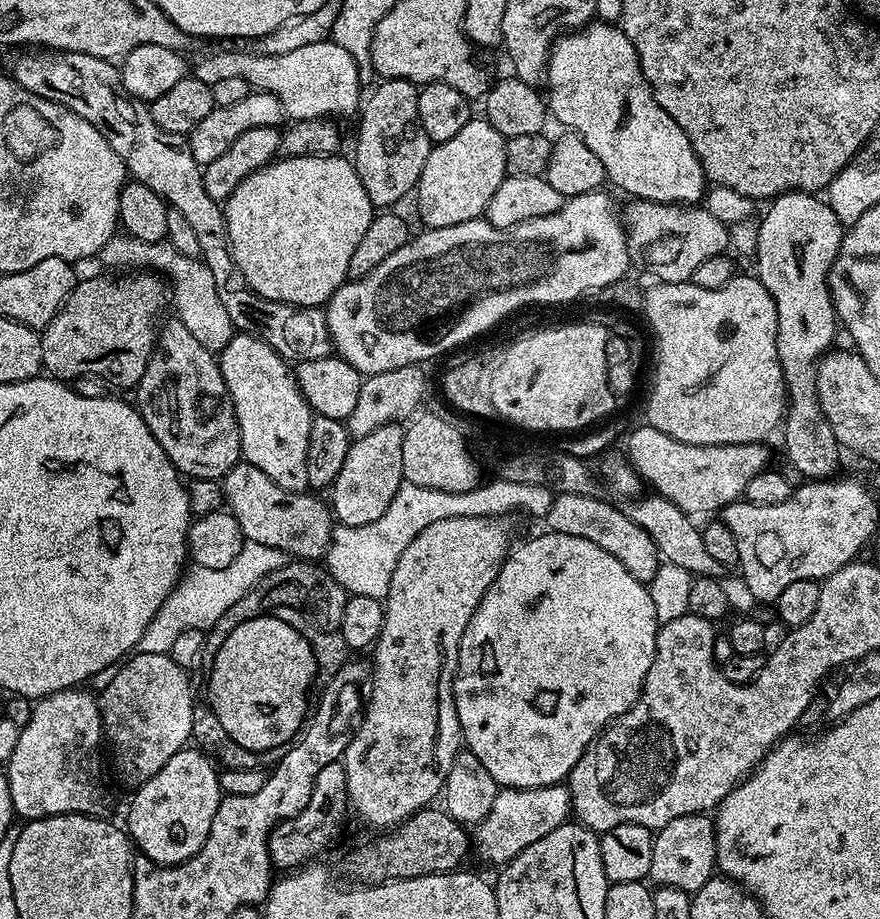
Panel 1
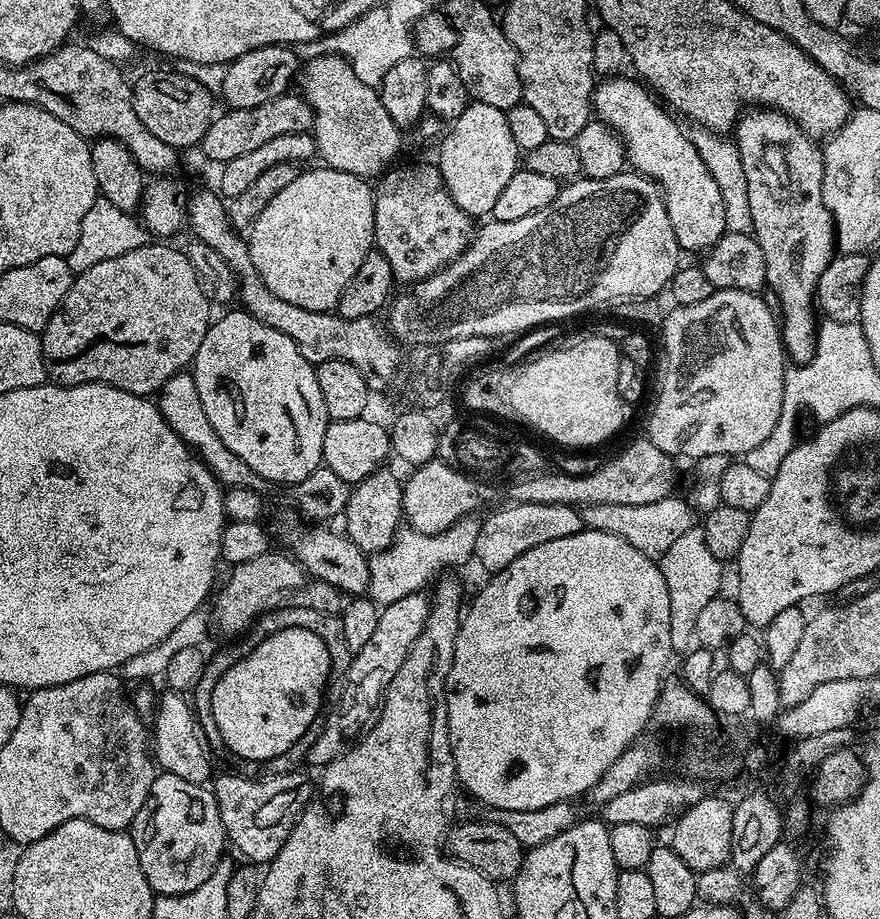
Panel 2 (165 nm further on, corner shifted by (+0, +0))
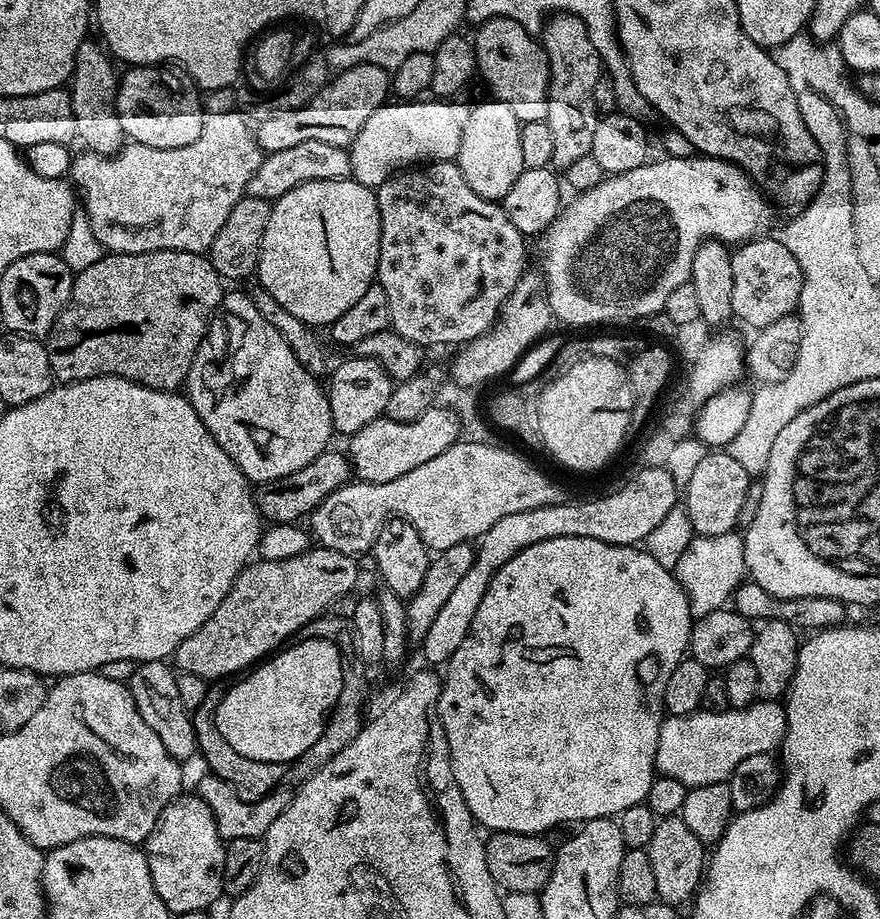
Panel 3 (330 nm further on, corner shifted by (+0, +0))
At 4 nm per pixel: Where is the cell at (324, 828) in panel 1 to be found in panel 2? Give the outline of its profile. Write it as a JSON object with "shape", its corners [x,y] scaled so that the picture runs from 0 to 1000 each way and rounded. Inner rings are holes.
{"shape":[[[276,842],[249,844],[243,849],[243,865],[258,917],[263,922],[265,918],[277,930],[278,937],[292,942],[303,941],[316,925],[320,925],[332,898],[350,878],[356,854],[353,857],[344,853],[336,844],[309,844],[306,849],[283,847]]]}

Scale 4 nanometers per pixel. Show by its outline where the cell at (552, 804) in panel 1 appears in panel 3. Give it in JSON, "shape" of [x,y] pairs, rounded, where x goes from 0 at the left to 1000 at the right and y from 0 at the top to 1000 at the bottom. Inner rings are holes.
{"shape":[[[867,760],[847,770],[830,770],[822,773],[797,773],[785,775],[783,779],[759,779],[751,787],[748,816],[745,817],[747,841],[768,848],[781,859],[802,855],[803,853],[824,852],[835,839],[841,829],[857,822],[877,820],[886,813],[893,799],[892,767],[880,762]]]}

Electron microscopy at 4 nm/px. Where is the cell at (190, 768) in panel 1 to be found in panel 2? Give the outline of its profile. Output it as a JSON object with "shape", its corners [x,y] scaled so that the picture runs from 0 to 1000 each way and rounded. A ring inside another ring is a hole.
{"shape":[[[183,839],[170,855],[170,864],[166,873],[161,873],[161,881],[157,881],[149,894],[148,909],[157,925],[161,951],[166,951],[166,960],[170,960],[177,975],[206,975],[225,968],[225,964],[243,951],[248,938],[256,930],[257,911],[244,865],[233,854],[211,851],[211,847],[202,847],[202,842],[188,839]]]}

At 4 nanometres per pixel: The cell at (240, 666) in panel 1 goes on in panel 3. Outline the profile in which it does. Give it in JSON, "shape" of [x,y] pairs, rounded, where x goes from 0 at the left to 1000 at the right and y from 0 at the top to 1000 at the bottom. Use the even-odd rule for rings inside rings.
{"shape":[[[338,695],[319,704],[273,738],[278,740],[269,739],[258,750],[245,774],[252,803],[280,825],[324,834],[331,827],[340,828],[368,798],[390,749],[392,730],[392,719],[376,696]]]}

